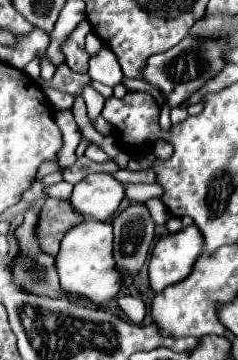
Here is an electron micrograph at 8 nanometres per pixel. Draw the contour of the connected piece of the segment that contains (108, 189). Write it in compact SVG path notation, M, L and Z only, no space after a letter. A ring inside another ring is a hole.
M88 175L86 179L74 185L70 203L80 213L98 221L106 221L114 215L114 211L118 211L118 205L124 199L124 189L126 185L120 183L114 175Z

